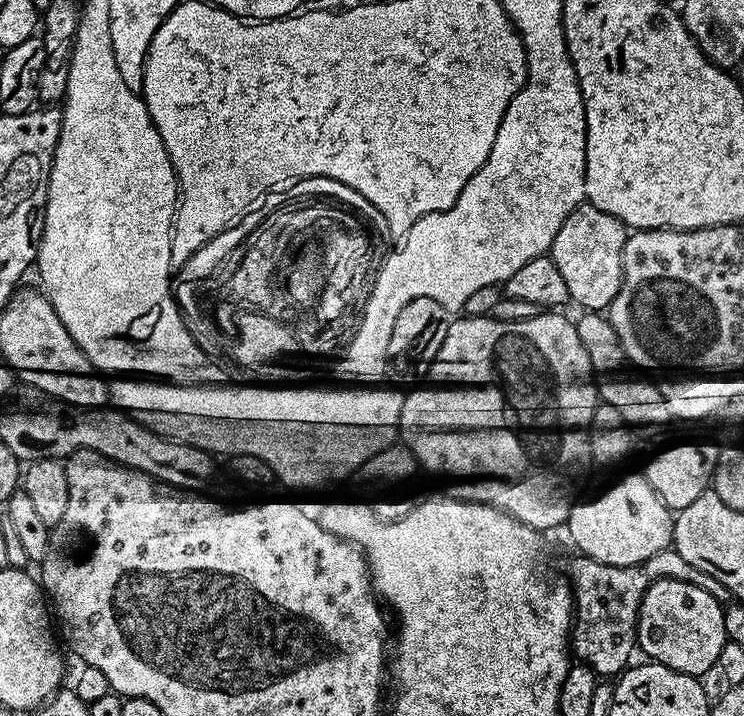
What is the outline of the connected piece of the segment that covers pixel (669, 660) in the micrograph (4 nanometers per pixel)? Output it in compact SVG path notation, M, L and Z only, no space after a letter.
M654 582L650 590L646 590L640 617L636 620L636 643L649 661L665 664L687 676L703 677L703 672L716 668L718 654L722 654L722 646L728 643L721 601L686 582Z

